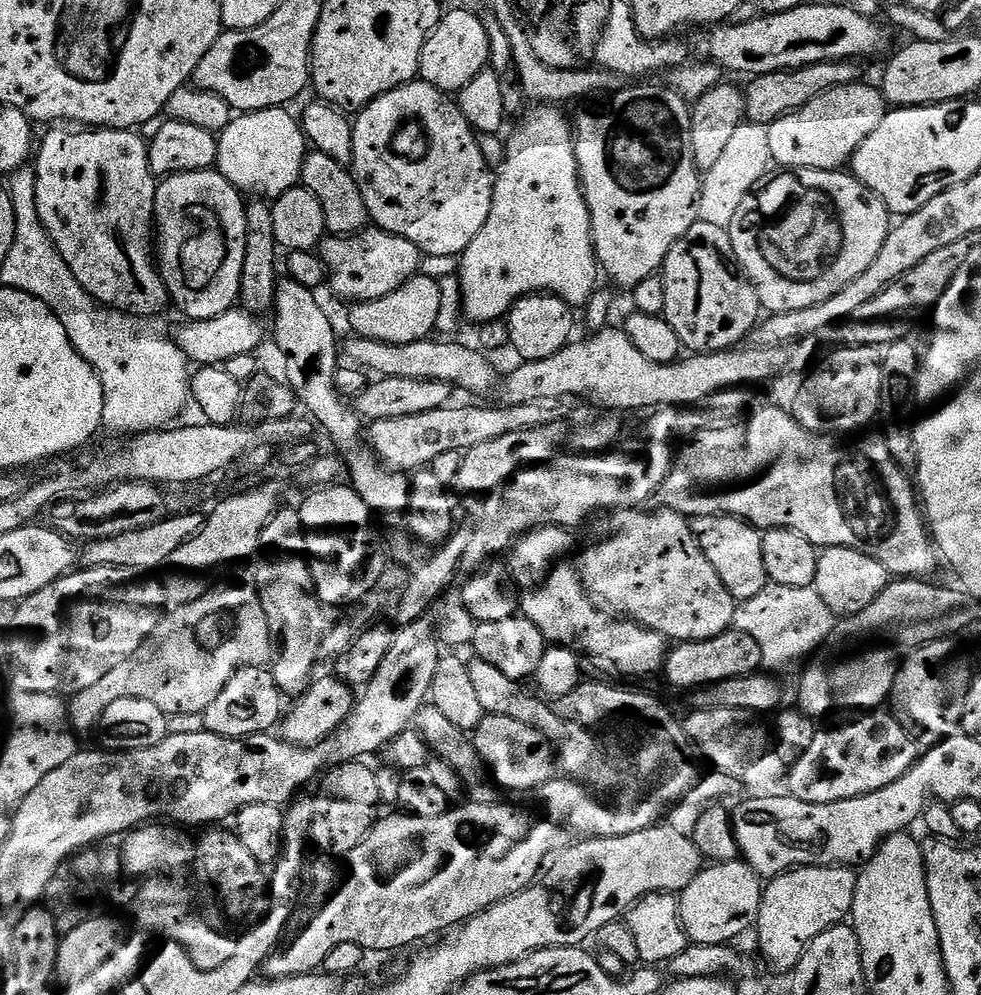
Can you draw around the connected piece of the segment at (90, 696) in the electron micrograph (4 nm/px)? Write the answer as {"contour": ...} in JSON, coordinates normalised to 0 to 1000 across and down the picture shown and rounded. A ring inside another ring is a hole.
{"contour":[[[217,590],[204,602],[176,610],[175,616],[172,614],[164,618],[157,637],[153,637],[153,641],[149,641],[149,645],[145,645],[145,649],[141,649],[141,653],[137,653],[128,665],[116,669],[116,673],[107,677],[97,689],[76,696],[68,705],[68,723],[72,724],[74,733],[82,738],[97,733],[108,718],[108,710],[112,710],[112,706],[120,706],[120,702],[152,704],[173,722],[203,721],[212,713],[214,706],[218,706],[218,702],[230,693],[230,685],[234,685],[244,671],[270,670],[277,662],[277,638],[273,635],[271,617],[260,594],[244,590]],[[236,610],[241,610],[241,636],[217,655],[207,651],[200,640],[200,630],[215,615]]]}

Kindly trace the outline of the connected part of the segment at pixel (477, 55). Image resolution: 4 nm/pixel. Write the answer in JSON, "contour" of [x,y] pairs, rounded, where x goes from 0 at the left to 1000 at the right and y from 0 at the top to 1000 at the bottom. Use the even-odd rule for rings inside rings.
{"contour":[[[468,6],[462,8],[462,12],[454,11],[450,15],[446,26],[436,36],[434,46],[430,46],[427,79],[452,92],[468,94],[498,67],[499,38],[484,12]]]}

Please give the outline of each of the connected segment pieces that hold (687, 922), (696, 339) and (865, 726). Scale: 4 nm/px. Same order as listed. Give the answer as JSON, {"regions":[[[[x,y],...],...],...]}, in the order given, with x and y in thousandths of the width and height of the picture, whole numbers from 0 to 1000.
{"regions":[[[[757,863],[727,867],[714,875],[692,897],[693,926],[707,949],[745,950],[773,923],[780,889],[777,882]]],[[[709,224],[683,251],[675,276],[679,287],[679,312],[676,319],[683,324],[683,328],[687,328],[687,336],[691,336],[694,347],[702,355],[739,354],[742,350],[751,349],[755,344],[761,343],[758,342],[761,338],[764,341],[765,335],[776,321],[777,307],[771,288],[762,282],[750,261],[741,229]]],[[[901,714],[874,720],[874,724],[864,724],[853,732],[833,735],[824,757],[806,769],[806,799],[831,808],[858,806],[858,802],[875,802],[899,794],[899,790],[915,786],[933,770],[940,759],[939,749],[912,720]]]]}

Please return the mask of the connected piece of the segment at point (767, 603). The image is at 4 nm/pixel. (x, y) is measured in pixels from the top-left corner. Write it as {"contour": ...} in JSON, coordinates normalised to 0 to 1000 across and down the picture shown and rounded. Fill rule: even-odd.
{"contour":[[[784,585],[777,594],[769,597],[769,601],[757,604],[751,610],[748,631],[765,637],[777,653],[778,670],[784,676],[795,677],[798,671],[814,663],[823,664],[829,657],[835,656],[844,646],[853,626],[854,620],[832,596],[831,590],[793,589]]]}

